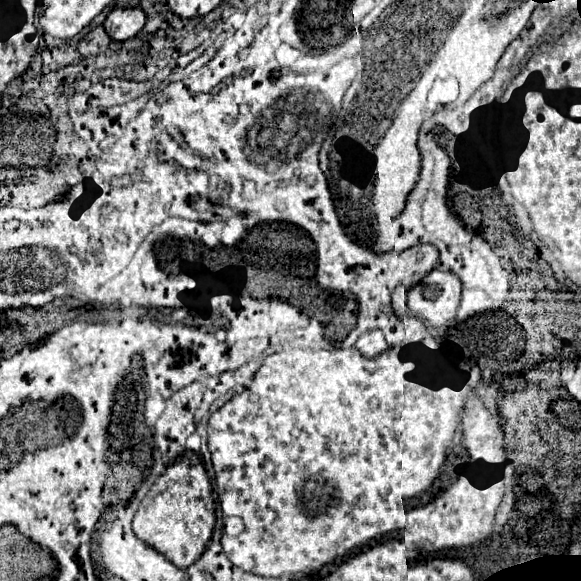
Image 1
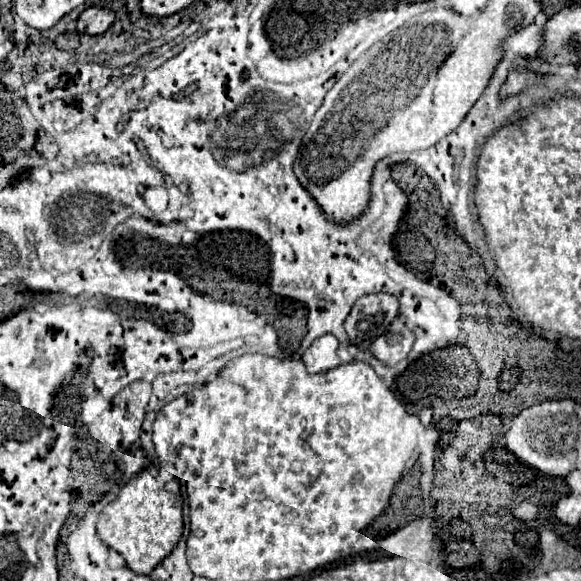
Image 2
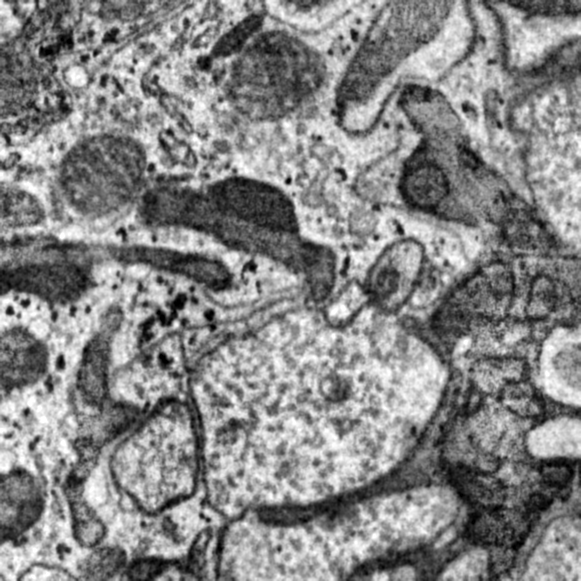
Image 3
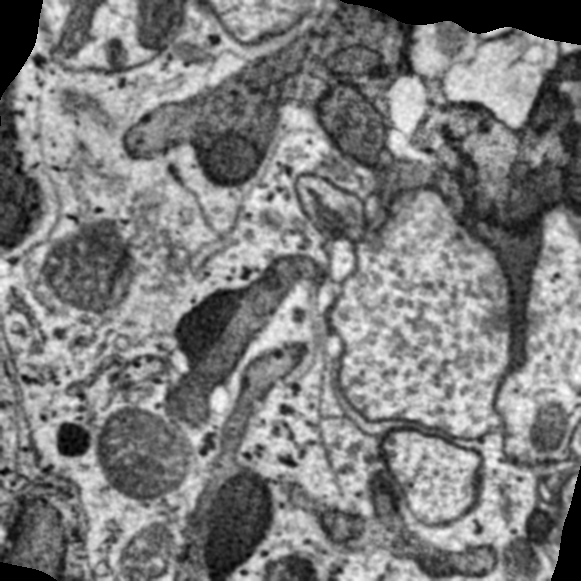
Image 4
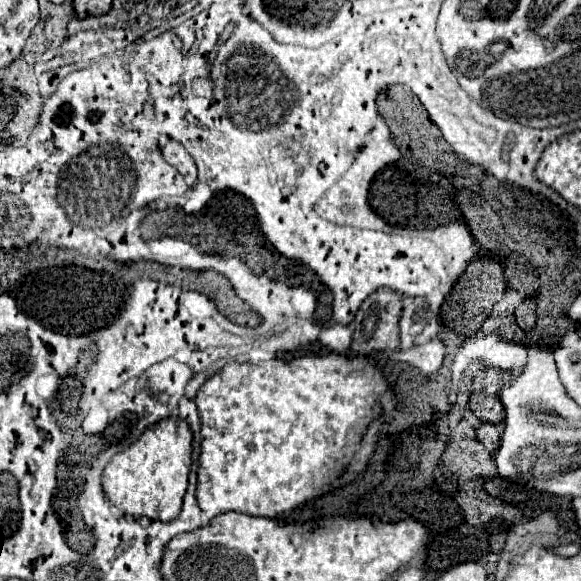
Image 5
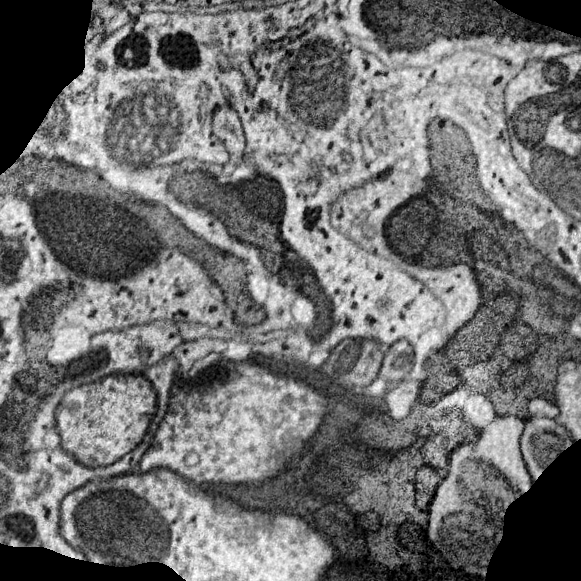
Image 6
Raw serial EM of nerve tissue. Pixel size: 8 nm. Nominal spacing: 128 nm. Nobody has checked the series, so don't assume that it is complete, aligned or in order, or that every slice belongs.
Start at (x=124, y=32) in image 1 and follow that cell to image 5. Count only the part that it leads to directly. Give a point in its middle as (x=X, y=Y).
(x=99, y=3)

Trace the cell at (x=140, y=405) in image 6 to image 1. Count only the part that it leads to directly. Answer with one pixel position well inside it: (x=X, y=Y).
(x=177, y=517)

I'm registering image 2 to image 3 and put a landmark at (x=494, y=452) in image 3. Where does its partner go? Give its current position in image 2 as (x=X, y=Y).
(x=458, y=512)

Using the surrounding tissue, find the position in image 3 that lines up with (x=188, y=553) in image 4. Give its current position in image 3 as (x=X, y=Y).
(x=20, y=245)

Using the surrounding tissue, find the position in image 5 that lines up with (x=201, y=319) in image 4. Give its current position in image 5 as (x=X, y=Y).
(x=241, y=211)

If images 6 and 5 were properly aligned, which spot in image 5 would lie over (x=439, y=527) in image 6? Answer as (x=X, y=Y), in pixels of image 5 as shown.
(x=508, y=465)

